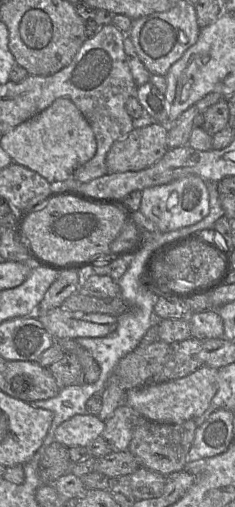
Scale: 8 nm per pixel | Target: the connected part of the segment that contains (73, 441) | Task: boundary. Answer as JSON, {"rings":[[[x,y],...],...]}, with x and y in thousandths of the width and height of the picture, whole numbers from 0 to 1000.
{"rings":[[[315,819],[255,836],[234,850],[234,870],[289,882],[370,882],[434,858],[447,832],[417,821]]]}

